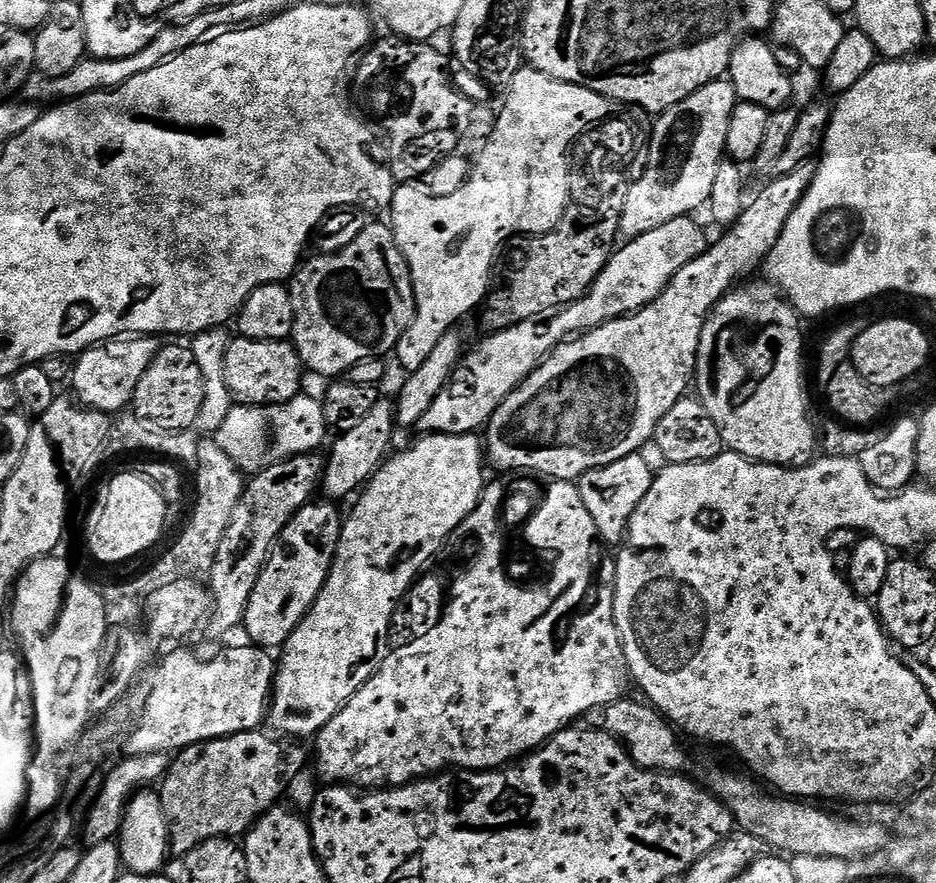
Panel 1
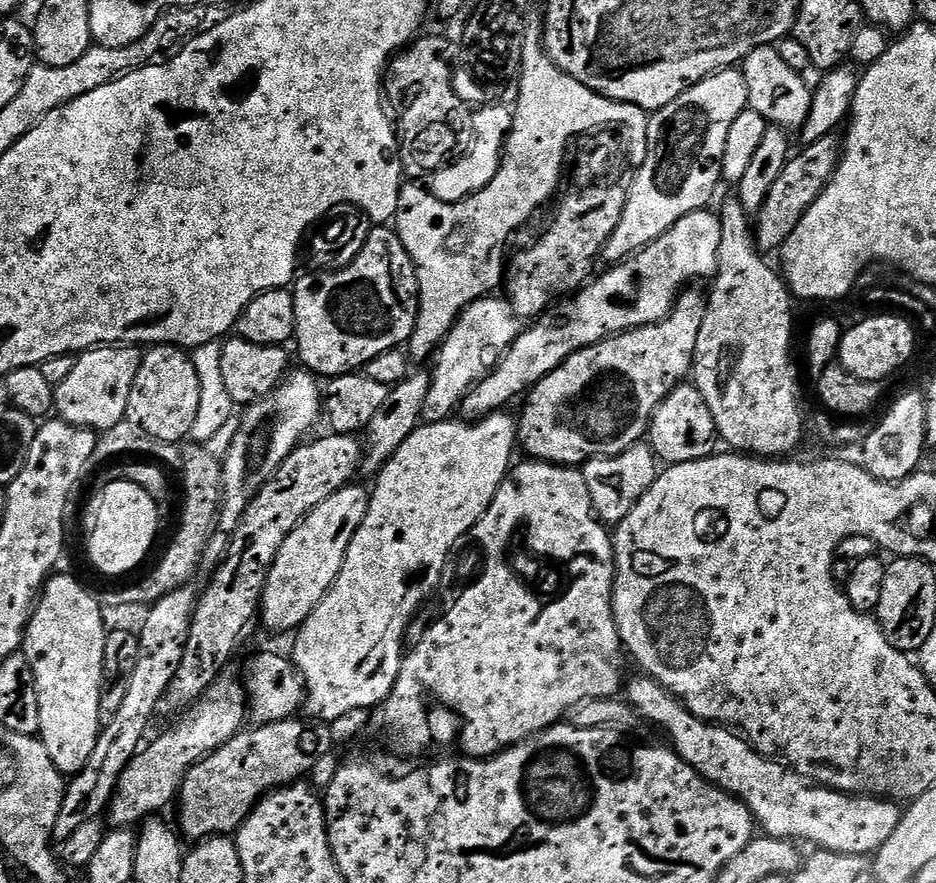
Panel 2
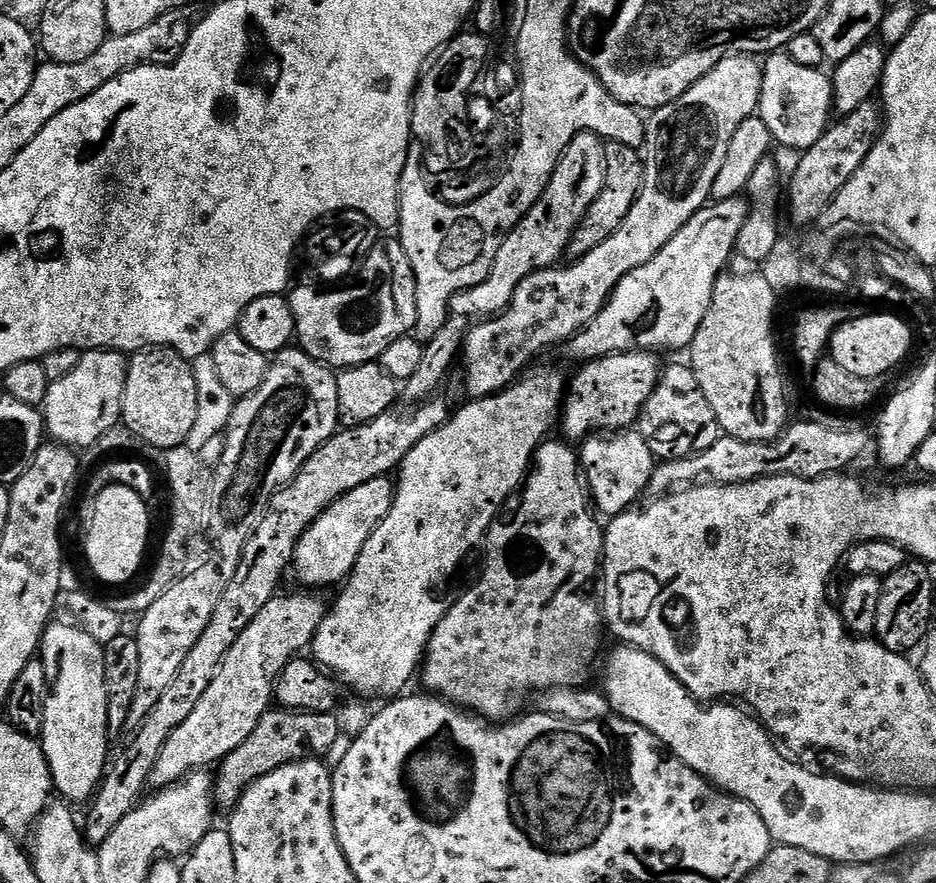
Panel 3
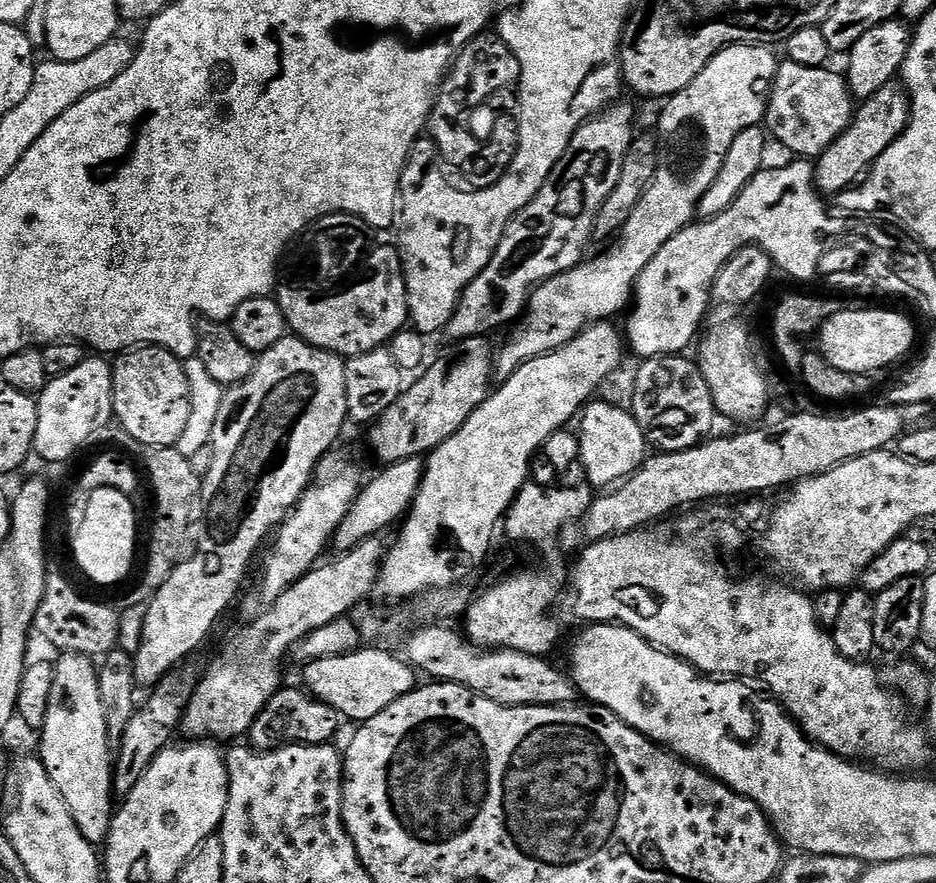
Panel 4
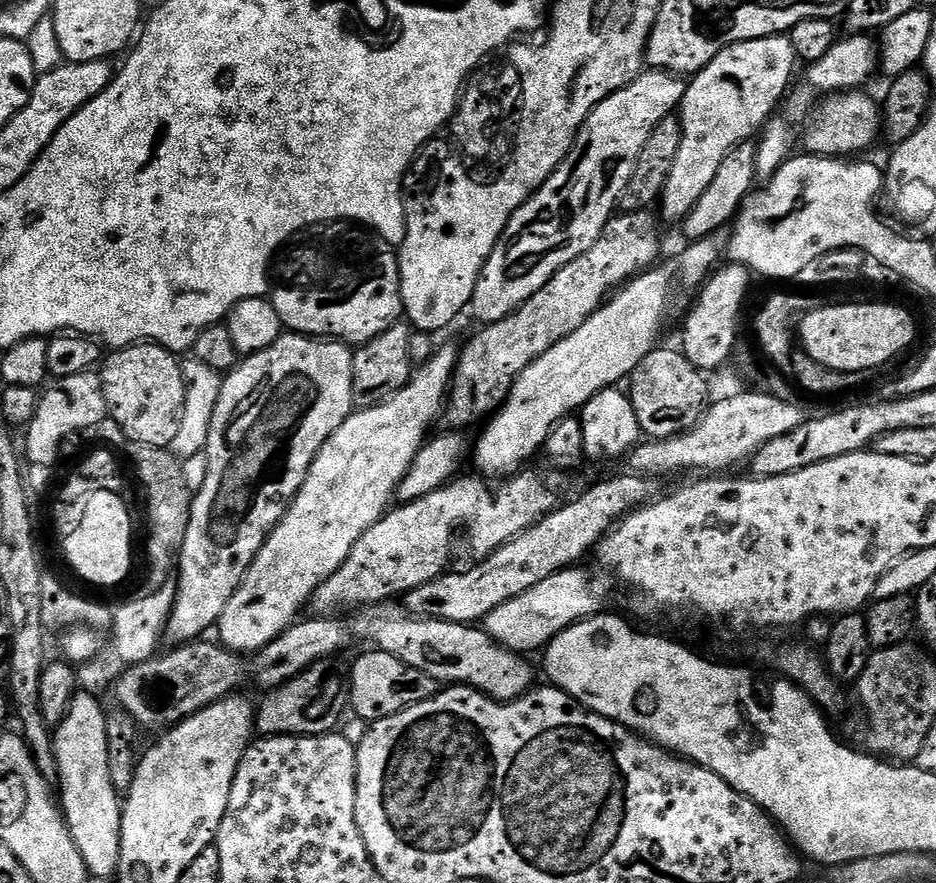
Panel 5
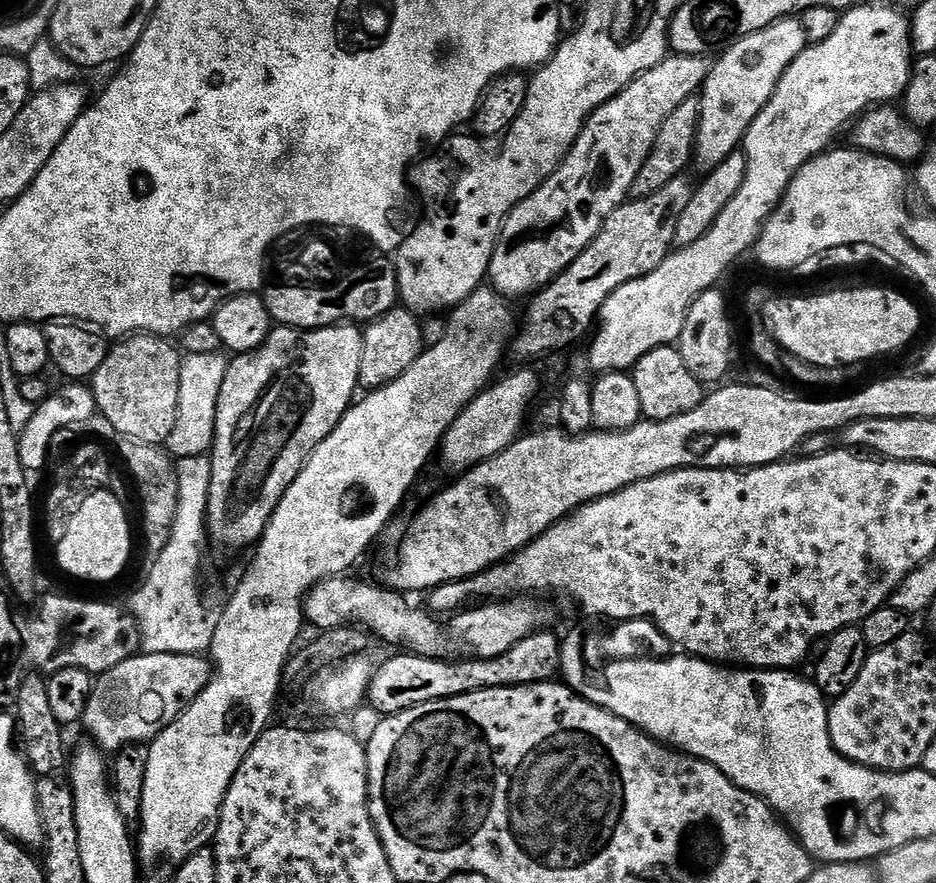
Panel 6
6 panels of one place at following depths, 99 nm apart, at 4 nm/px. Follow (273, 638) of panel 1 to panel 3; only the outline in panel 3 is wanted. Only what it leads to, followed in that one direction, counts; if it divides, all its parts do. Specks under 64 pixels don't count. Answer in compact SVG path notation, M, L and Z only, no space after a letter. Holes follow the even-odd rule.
M379 476L354 490L350 490L342 498L338 498L323 512L319 518L302 534L296 543L296 557L291 567L296 568L296 576L303 587L308 590L320 590L327 584L343 585L358 562L358 554L362 554L362 546L374 534L374 530L390 514L394 484L388 476Z

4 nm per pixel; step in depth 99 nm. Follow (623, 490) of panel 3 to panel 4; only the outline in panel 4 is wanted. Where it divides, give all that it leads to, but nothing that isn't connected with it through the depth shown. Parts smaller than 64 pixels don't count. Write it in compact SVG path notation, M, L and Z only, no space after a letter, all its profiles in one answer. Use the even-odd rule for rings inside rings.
M596 398L585 404L578 420L579 463L584 464L584 472L589 480L587 483L593 489L596 487L600 488L596 490L608 490L627 476L633 476L643 466L650 445L644 439L642 426L638 426L627 407L619 408L616 404L607 404L600 399Z

